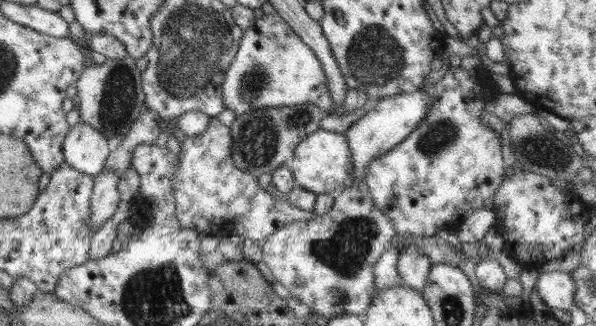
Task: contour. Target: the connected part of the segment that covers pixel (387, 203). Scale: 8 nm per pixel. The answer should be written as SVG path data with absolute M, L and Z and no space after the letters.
M456 67L455 69L443 71L443 78L435 84L423 84L420 89L427 93L429 105L431 105L423 122L416 124L416 127L406 136L402 144L391 148L390 151L383 153L378 159L373 159L368 164L368 167L364 169L364 180L367 183L370 197L373 199L377 209L382 210L384 215L387 215L387 217L392 220L393 226L396 228L397 236L404 235L404 233L410 233L410 235L413 236L432 237L438 235L437 233L440 229L454 231L472 211L476 211L481 207L487 207L488 209L494 208L493 197L498 186L506 176L504 172L506 166L502 161L501 138L495 131L492 131L492 128L483 120L485 108L491 108L491 104L493 104L492 97L501 93L498 85L493 82L493 79L490 78L488 74L486 74L486 71L485 68L484 73L476 74L472 77L472 75L466 73L466 71L461 70L460 67Z

